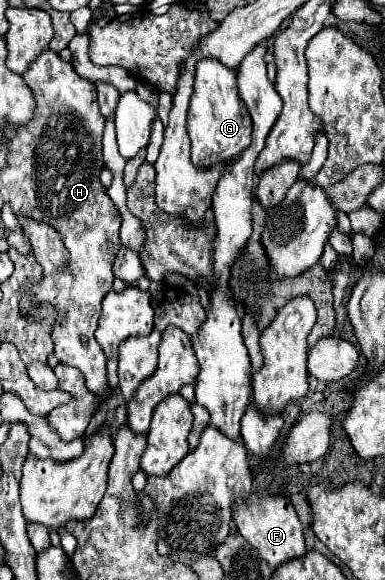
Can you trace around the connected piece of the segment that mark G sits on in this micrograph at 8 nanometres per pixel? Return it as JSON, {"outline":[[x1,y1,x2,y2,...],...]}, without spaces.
{"outline":[[201,59,195,73,195,93,189,105,189,137,191,137,191,163,209,169,217,163,227,163,251,143,251,117,245,103,239,99,237,73,223,67,215,59]]}

